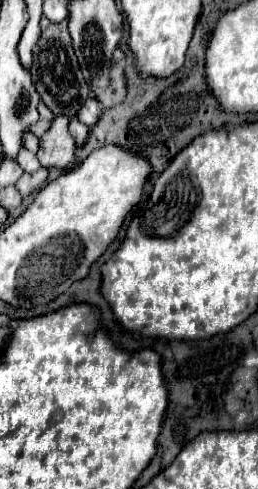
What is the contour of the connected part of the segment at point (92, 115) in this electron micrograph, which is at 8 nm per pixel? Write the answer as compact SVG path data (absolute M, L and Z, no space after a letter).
M89 98L89 100L83 104L83 108L79 110L77 118L79 118L79 122L83 122L85 126L89 126L89 128L91 128L91 126L95 126L95 124L99 122L101 114L103 114L101 104L99 104L95 98Z

